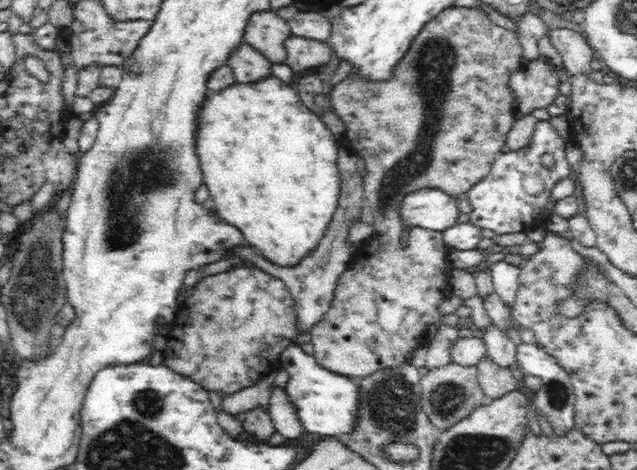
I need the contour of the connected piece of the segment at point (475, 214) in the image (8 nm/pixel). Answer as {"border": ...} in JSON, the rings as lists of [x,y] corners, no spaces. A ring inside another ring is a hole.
{"border":[[[538,121],[529,146],[516,151],[505,151],[497,156],[489,174],[473,185],[464,198],[471,204],[469,223],[480,230],[487,229],[496,235],[524,231],[523,224],[533,225],[541,216],[541,211],[553,188],[570,177],[570,164],[566,159],[565,142],[553,130],[548,121]],[[543,154],[553,156],[553,166],[541,162]]]}

